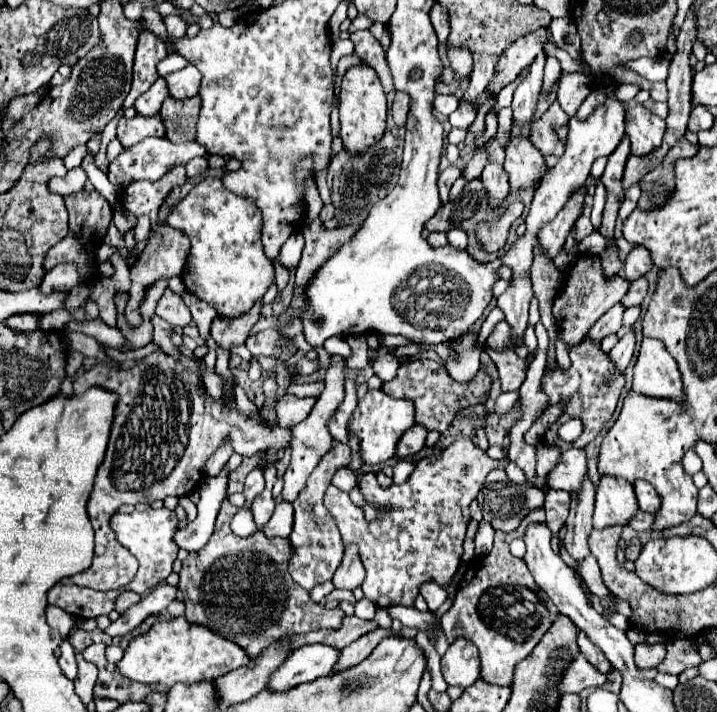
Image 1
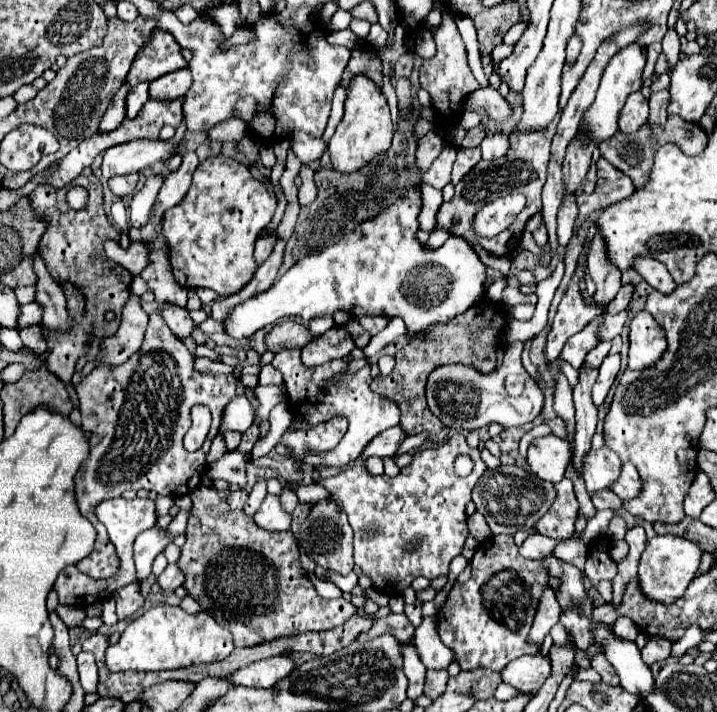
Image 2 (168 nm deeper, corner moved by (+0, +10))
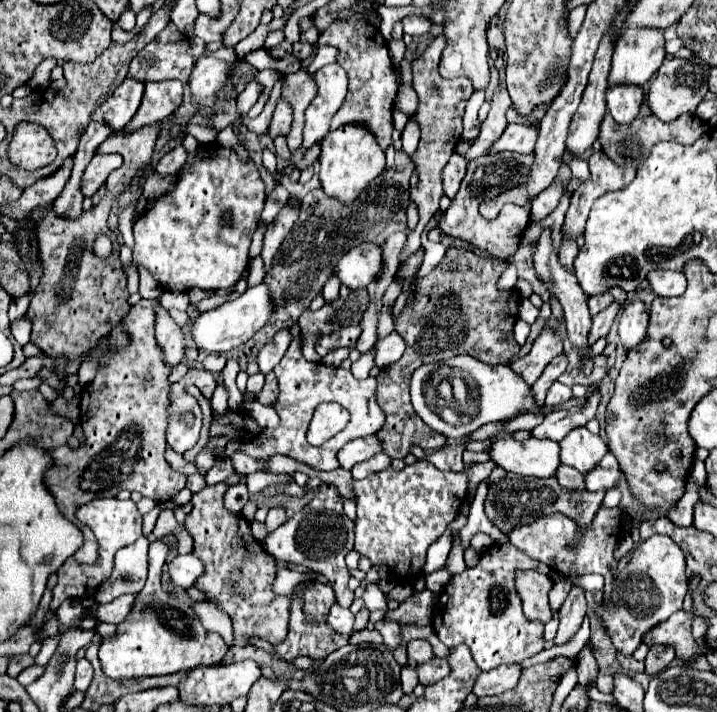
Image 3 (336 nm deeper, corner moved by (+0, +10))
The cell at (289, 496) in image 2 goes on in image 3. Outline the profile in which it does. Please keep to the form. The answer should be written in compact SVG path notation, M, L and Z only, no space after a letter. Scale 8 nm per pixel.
M271 508L269 514L267 514L267 520L265 520L267 534L271 534L275 528L279 528L285 520L287 520L287 518L285 518L285 510L283 510L283 508Z

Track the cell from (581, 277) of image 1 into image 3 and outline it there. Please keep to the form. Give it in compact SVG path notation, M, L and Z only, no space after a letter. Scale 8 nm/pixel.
M543 330L535 340L531 352L525 358L511 362L511 370L521 374L523 380L531 386L541 376L545 366L561 352L563 352L563 342L559 340L559 334L555 334L553 330Z

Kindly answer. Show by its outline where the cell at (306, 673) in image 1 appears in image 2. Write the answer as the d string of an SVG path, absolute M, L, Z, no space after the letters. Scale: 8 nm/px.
M291 654L271 656L267 660L259 660L249 664L229 676L231 682L237 686L251 686L251 688L273 688L279 680L287 678L297 668L297 662Z

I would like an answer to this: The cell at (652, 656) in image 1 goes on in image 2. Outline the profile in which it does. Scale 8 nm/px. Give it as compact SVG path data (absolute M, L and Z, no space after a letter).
M661 636L649 638L649 642L645 644L645 648L641 648L641 656L643 656L643 662L647 666L669 658L669 652L671 652L671 642L663 640Z

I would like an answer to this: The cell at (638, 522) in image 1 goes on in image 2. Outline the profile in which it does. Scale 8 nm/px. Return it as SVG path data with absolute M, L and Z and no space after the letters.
M605 490L605 492L599 492L595 496L591 496L593 504L597 510L613 510L615 514L623 508L623 500L619 500L619 496L615 496L611 490Z

